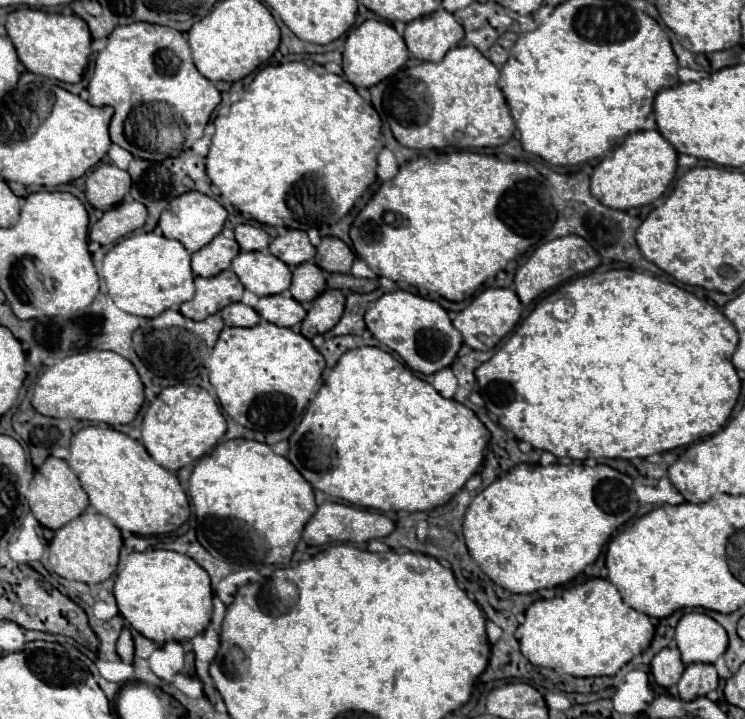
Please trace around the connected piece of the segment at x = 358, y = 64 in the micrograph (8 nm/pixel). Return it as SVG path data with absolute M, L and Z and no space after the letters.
M365 20L361 26L353 28L345 40L342 52L342 69L345 78L353 86L371 88L395 74L409 58L405 40L395 32L395 28L383 20Z

